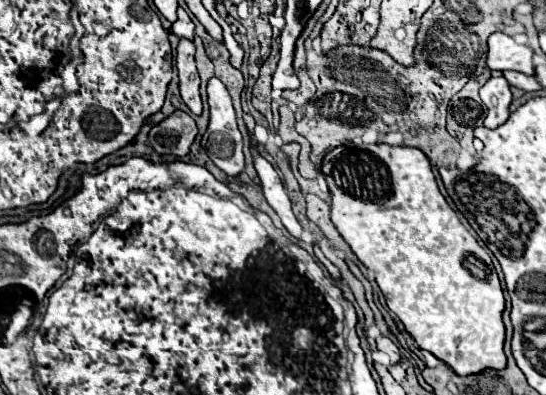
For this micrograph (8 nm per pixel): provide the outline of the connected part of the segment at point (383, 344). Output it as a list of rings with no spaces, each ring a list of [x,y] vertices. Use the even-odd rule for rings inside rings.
[[[380,336],[376,339],[378,350],[386,352],[390,356],[392,362],[398,362],[398,347],[394,342],[385,336]]]

